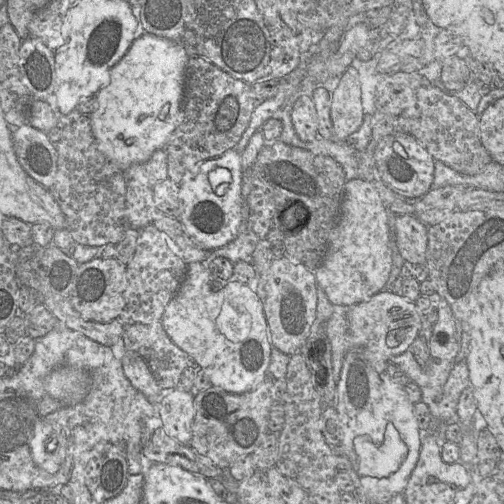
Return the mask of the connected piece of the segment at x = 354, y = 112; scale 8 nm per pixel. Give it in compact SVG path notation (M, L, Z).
M350 65L332 93L331 121L334 139L343 142L356 133L364 119L359 71Z

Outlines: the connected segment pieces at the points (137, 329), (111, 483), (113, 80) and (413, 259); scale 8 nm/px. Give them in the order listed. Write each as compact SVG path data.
M161 321L132 323L124 328L122 340L126 351L135 352L146 361L162 390L171 390L179 386L182 371L187 367L185 352L172 342Z
M102 442L90 451L85 467L85 485L97 502L117 496L128 479L127 460L118 446Z
M142 33L111 69L109 81L96 94L98 104L90 119L100 149L121 169L146 162L157 149L165 147L182 122L184 80L189 58L182 46Z
M397 215L395 220L397 246L404 261L414 265L426 263L428 226L415 215Z

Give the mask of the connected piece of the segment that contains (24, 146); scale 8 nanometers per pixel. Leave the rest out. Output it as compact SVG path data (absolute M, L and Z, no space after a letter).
M26 122L12 129L12 141L17 159L25 172L40 185L50 189L57 174L58 156L47 132Z

